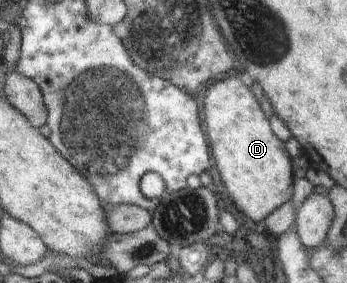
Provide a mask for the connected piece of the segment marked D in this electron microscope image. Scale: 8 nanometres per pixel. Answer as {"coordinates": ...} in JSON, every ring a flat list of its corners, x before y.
{"coordinates":[[240,75,223,78,207,88,206,96,204,96,204,118,206,118,210,146,213,146,214,162,226,186,226,192,239,212,261,226,263,219,282,206,292,196,292,190,294,190,292,166,290,166,291,156,288,156,286,146,272,134,262,108,258,106,252,92,242,84]]}

